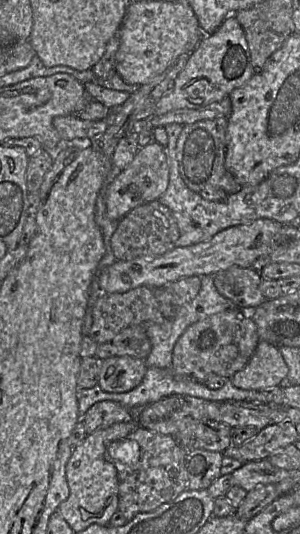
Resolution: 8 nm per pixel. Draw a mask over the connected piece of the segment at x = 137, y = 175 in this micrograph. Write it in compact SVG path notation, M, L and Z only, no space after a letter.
M151 141L140 147L132 162L115 177L105 192L106 216L119 221L138 206L158 200L166 191L169 183L169 167L166 147Z

